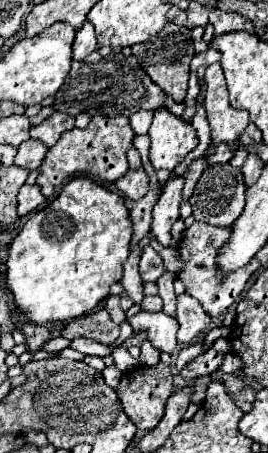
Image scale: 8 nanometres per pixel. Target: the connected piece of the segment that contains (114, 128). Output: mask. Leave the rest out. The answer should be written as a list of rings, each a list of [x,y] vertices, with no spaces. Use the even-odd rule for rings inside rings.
[[[94,115],[86,129],[70,129],[62,133],[56,145],[52,145],[46,153],[46,161],[40,165],[40,175],[36,183],[42,187],[42,195],[48,199],[56,193],[58,185],[64,185],[72,175],[84,175],[84,177],[96,177],[106,183],[118,181],[128,171],[126,153],[132,147],[134,131],[130,129],[128,117],[106,117],[106,115]]]

